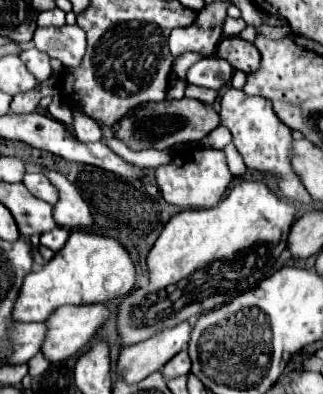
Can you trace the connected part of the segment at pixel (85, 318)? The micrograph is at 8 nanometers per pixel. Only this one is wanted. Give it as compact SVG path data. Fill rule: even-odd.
M65 305L47 317L47 339L43 339L41 353L47 361L63 361L77 353L105 323L109 311L105 305Z

